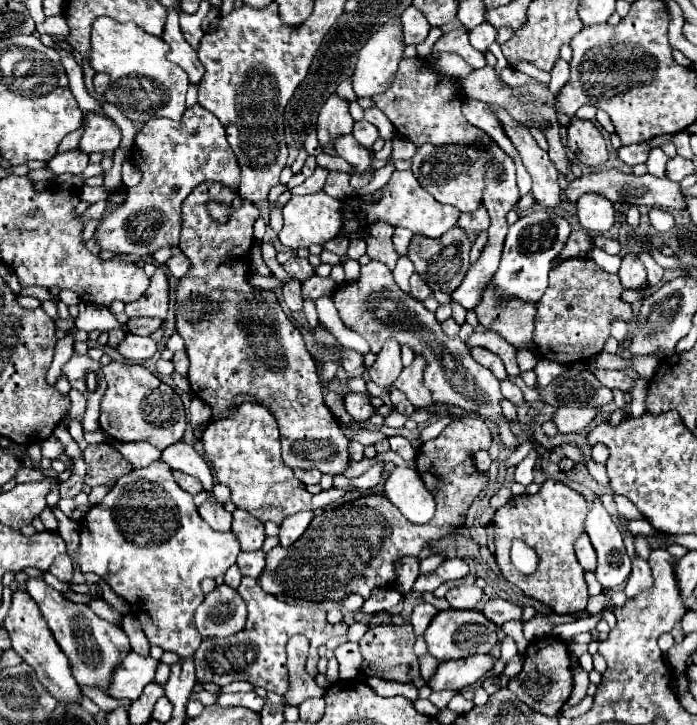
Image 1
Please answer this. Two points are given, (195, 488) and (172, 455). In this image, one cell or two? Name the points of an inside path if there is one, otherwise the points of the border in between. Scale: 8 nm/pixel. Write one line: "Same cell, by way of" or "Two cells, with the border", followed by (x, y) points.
Two cells, with the border (173, 471), (180, 471), (184, 474), (194, 476), (194, 478), (197, 478), (200, 482), (202, 482), (204, 488)

